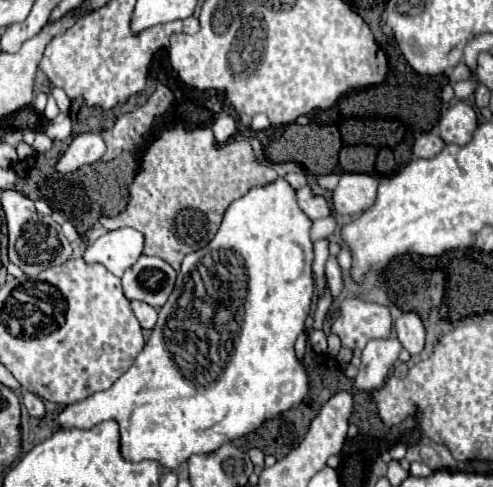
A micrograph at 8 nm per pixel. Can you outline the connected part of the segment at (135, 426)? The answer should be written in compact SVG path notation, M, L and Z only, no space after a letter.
M277 179L271 185L253 187L253 189L249 189L247 195L233 201L229 205L229 209L225 211L223 223L221 223L215 239L207 247L203 247L195 253L189 253L185 257L185 261L181 265L181 271L177 275L175 289L169 295L167 303L159 309L159 321L157 321L147 345L137 355L133 367L127 373L123 373L107 391L93 393L91 397L83 399L75 405L69 405L65 411L61 411L59 419L57 419L59 425L61 427L89 429L89 427L95 427L101 421L115 419L119 423L119 429L121 429L121 453L127 461L137 463L137 461L145 461L145 459L155 459L167 469L177 469L191 455L217 451L223 443L229 443L237 437L243 437L243 435L255 431L263 421L273 419L275 415L281 415L283 411L299 405L305 399L307 391L309 391L309 379L307 379L307 371L305 371L303 363L295 355L293 345L295 345L297 335L305 329L303 323L309 315L311 299L313 299L313 293L315 293L315 281L313 281L313 271L311 271L313 243L311 243L311 237L309 237L309 229L311 229L311 219L305 217L305 213L301 213L299 205L297 205L297 199L295 199L295 189L285 179Z

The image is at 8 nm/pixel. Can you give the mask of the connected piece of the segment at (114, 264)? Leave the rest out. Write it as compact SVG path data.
M131 227L115 229L99 237L83 251L85 263L101 263L113 275L121 277L143 253L143 233Z

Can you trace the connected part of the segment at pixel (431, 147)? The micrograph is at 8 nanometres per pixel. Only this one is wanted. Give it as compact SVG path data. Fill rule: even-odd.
M423 133L415 139L415 145L413 145L413 155L415 157L435 157L441 149L445 147L443 139L439 135L433 135L433 133Z

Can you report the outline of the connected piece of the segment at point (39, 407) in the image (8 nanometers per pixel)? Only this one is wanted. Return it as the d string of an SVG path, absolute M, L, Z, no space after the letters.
M25 391L23 393L23 405L25 405L25 409L27 409L27 413L31 417L37 417L37 419L45 417L45 405L43 405L43 401L37 395Z

